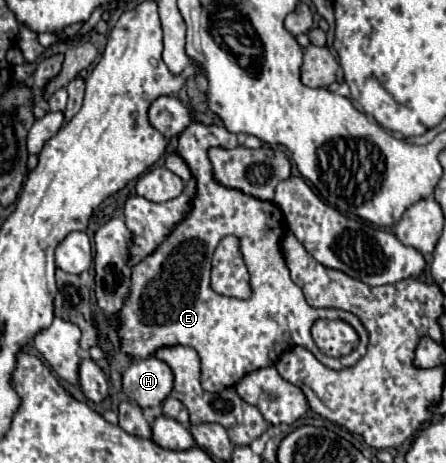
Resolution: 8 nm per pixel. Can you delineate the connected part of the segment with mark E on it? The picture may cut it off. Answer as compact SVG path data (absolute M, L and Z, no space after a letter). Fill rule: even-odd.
M194 121L178 139L178 155L188 163L188 167L198 183L196 197L192 201L190 215L174 227L174 231L166 237L166 241L152 255L148 255L142 263L138 263L132 269L130 293L124 299L122 311L116 313L116 321L118 321L116 331L120 337L120 351L124 355L128 355L130 359L138 361L138 359L146 359L146 357L154 355L156 349L160 349L160 347L190 345L200 355L202 387L212 393L222 391L224 387L236 385L244 375L248 375L256 369L274 365L288 349L292 349L296 345L306 347L322 365L326 365L330 369L338 371L338 369L354 367L358 363L358 359L366 355L368 331L360 323L360 319L348 311L332 309L332 307L314 309L306 303L302 289L290 279L290 273L288 273L288 267L286 267L286 261L282 255L280 241L288 233L288 225L286 225L286 219L284 219L284 213L280 211L280 207L272 201L262 201L262 199L250 197L238 189L228 189L214 179L212 163L208 159L208 149L210 147L234 149L236 145L238 145L236 135L230 133L226 127L204 125L200 121ZM228 235L234 235L240 241L242 259L248 267L248 273L254 277L254 295L250 295L248 299L222 297L222 295L216 295L216 291L210 287L212 253L218 247L218 243ZM316 319L348 319L348 323L352 323L352 327L356 327L356 331L360 335L360 343L358 343L356 351L352 351L352 355L346 355L344 359L332 359L328 355L320 355L320 351L316 351L316 343L312 343L312 335L308 335L308 327L312 327L312 323Z

